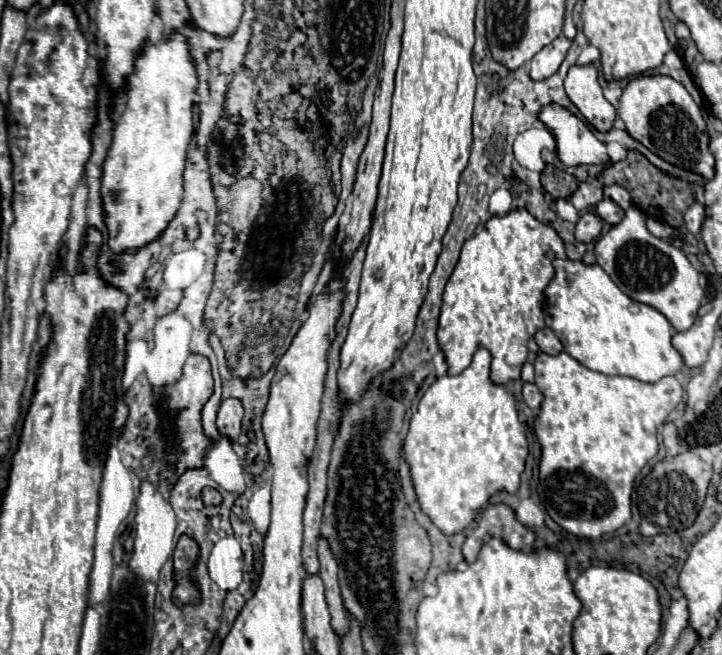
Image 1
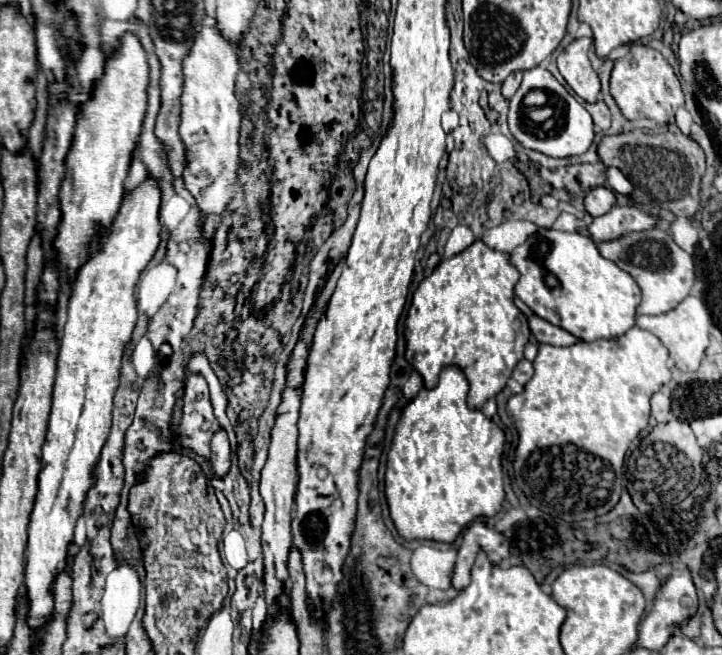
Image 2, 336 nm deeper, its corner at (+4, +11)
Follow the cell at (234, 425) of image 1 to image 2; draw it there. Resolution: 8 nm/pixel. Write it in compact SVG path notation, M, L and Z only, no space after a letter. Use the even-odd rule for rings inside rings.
M219 429L211 439L211 465L217 477L223 477L231 467L231 447L225 429Z

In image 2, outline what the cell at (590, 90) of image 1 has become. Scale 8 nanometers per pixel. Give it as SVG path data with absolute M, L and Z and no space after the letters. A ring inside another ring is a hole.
M575 39L557 57L559 73L563 75L567 85L587 103L595 103L601 91L599 77L589 61L591 47L593 47L593 39Z

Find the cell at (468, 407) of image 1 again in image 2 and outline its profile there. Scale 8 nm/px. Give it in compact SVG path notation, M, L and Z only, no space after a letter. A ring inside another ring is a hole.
M449 365L441 371L439 383L433 389L421 389L405 407L399 417L391 449L387 453L385 495L391 511L391 519L405 539L433 539L453 543L459 531L475 517L493 517L501 511L503 469L501 455L505 447L505 433L481 413L467 405L469 381L461 367Z

